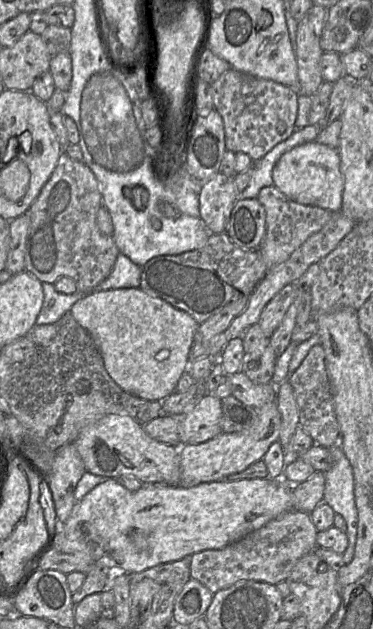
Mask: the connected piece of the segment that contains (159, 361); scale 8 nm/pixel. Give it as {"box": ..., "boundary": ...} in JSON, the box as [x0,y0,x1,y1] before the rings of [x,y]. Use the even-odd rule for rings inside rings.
{"box":[70,288,199,401],"boundary":[[[121,288],[99,292],[93,292],[83,299],[77,301],[70,310],[77,323],[82,326],[91,336],[96,348],[98,349],[104,367],[113,381],[127,393],[147,401],[164,401],[172,393],[176,392],[176,386],[184,372],[189,366],[189,352],[195,340],[195,333],[199,324],[186,312],[173,307],[161,298],[150,296],[140,288]]]}

